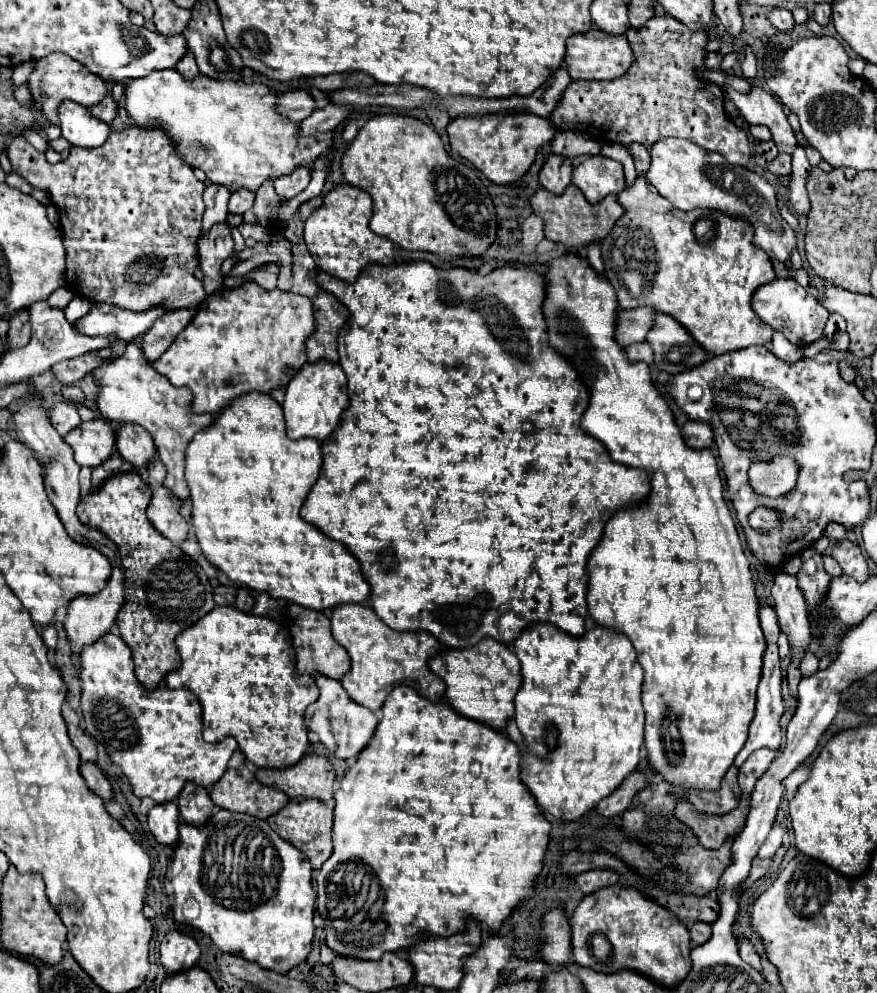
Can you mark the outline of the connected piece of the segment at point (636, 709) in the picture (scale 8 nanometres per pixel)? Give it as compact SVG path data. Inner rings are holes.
M541 622L531 624L527 630L523 630L521 638L517 638L513 642L513 652L517 654L517 658L521 662L521 674L523 674L521 690L515 696L515 722L517 722L517 728L525 742L525 750L521 754L521 782L527 786L527 790L535 798L537 806L541 806L545 812L549 812L557 820L573 822L573 820L585 816L599 800L603 800L613 790L617 790L621 780L625 780L639 764L639 750L643 744L643 718L645 718L645 712L643 712L643 706L639 700L641 684L643 684L643 668L639 666L637 654L627 638L623 638L615 630L605 630L599 626L595 630L585 632L581 638L573 638L569 634L563 634L561 630L555 630L551 624L541 624Z

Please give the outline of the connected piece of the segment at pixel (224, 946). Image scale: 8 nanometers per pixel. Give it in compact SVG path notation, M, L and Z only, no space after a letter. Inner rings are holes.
M167 802L153 806L147 818L149 830L159 844L175 844L179 832L179 842L175 844L165 874L165 892L171 896L173 908L183 908L183 922L189 921L187 924L205 932L219 950L241 956L249 962L257 962L259 966L279 974L287 974L291 968L307 960L315 934L315 892L311 886L313 868L301 850L295 850L293 844L271 830L265 820L253 818L249 814L217 810L207 820L207 826L179 826L177 804ZM189 898L197 900L199 906L189 906Z

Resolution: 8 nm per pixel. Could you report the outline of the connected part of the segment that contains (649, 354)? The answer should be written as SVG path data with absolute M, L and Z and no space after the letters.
M641 342L641 344L633 344L633 346L627 346L623 348L625 350L625 356L629 362L647 362L647 364L653 364L653 350L647 342Z

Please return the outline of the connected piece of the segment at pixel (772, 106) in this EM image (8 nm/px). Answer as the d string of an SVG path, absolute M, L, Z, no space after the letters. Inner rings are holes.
M723 86L723 90L725 90L725 98L737 106L739 116L747 124L751 126L765 124L771 130L771 138L777 144L779 152L793 154L793 150L797 148L797 138L791 132L783 106L771 92L765 92L761 88L751 88L749 94L739 94L729 86Z

